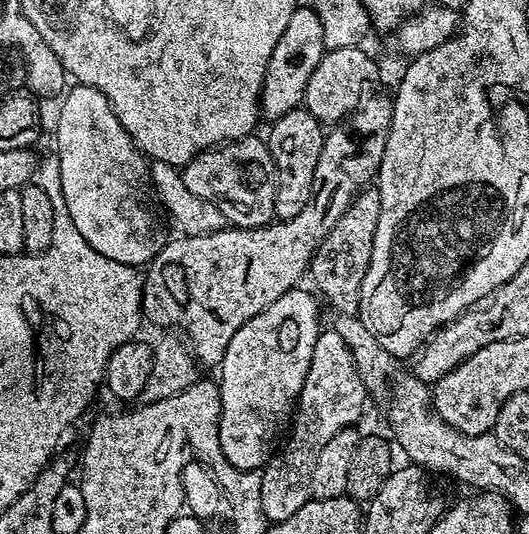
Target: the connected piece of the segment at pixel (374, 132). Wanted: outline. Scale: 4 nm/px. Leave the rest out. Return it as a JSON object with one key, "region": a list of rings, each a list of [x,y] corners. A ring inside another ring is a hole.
{"region":[[[389,96],[373,97],[359,105],[349,117],[337,122],[331,128],[334,129],[331,133],[329,130],[325,134],[320,163],[314,176],[314,196],[310,198],[310,203],[304,207],[304,211],[296,215],[296,219],[288,219],[285,223],[271,223],[261,229],[227,227],[208,235],[178,235],[175,241],[174,238],[167,240],[144,273],[142,313],[145,320],[155,321],[158,325],[179,325],[192,346],[195,358],[203,366],[221,366],[236,331],[253,316],[271,307],[272,303],[289,289],[295,288],[301,282],[298,280],[302,276],[307,276],[314,253],[328,235],[328,231],[336,227],[340,215],[348,211],[355,197],[377,178],[378,168],[384,159],[384,147],[390,134],[392,101]]]}

